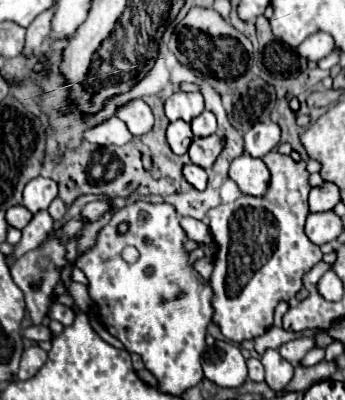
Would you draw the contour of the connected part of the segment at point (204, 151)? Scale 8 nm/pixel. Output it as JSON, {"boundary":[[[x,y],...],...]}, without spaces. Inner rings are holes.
{"boundary":[[[210,135],[202,139],[196,137],[188,149],[188,155],[194,165],[200,165],[202,169],[210,169],[220,151],[222,151],[222,137]]]}

